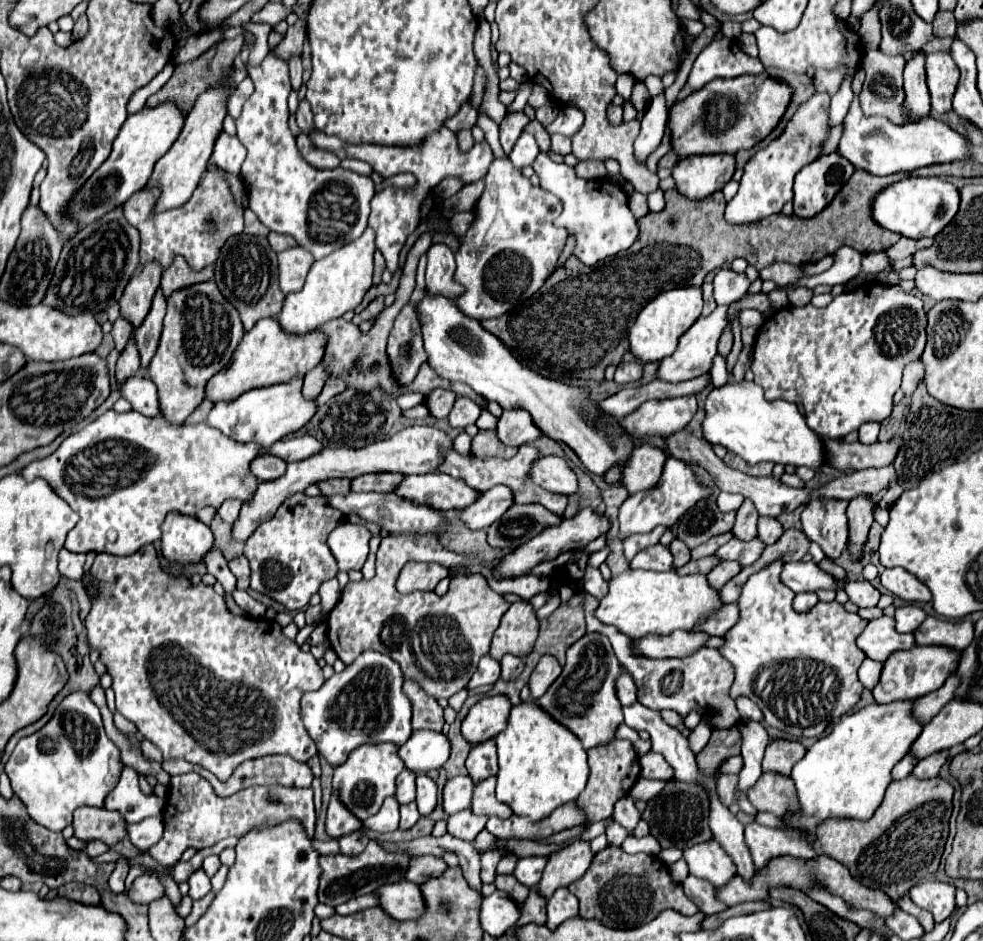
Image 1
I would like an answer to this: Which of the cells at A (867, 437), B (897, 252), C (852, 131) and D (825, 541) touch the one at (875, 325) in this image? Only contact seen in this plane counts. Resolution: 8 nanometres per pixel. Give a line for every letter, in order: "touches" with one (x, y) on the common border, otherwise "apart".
A: touches (869, 422)
B: apart
C: apart
D: apart

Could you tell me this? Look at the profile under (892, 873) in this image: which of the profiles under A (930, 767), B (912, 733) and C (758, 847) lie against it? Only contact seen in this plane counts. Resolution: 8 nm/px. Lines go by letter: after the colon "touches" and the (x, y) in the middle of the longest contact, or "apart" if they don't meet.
A: touches (922, 778)
B: touches (856, 818)
C: touches (814, 848)

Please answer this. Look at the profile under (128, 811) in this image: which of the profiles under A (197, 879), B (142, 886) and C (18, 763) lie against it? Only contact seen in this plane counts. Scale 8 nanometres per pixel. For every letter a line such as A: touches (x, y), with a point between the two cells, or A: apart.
A: apart
B: apart
C: touches (113, 787)

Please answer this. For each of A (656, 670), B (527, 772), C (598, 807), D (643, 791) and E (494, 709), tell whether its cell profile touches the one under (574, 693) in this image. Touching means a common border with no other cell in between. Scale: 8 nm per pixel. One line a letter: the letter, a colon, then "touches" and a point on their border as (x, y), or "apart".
A: touches (610, 645)
B: touches (559, 724)
C: touches (601, 745)
D: apart
E: apart

